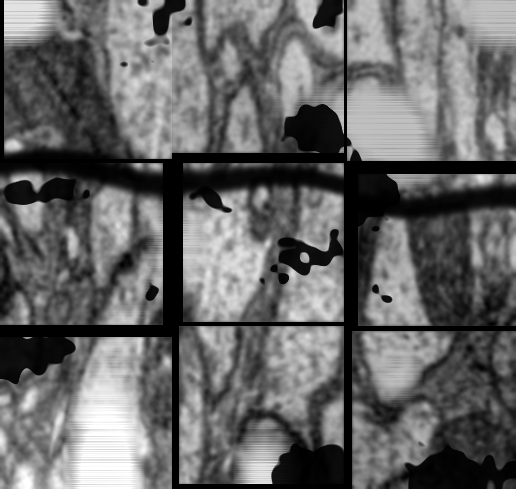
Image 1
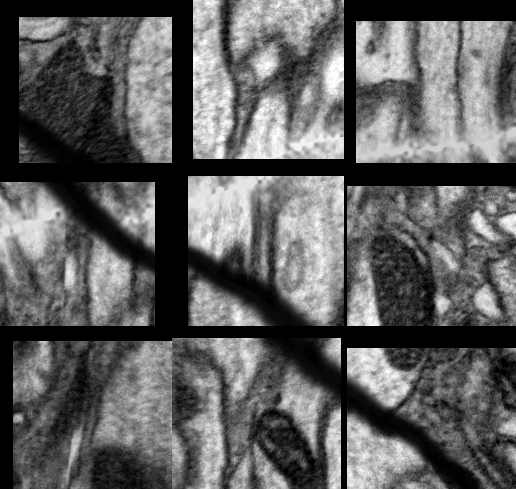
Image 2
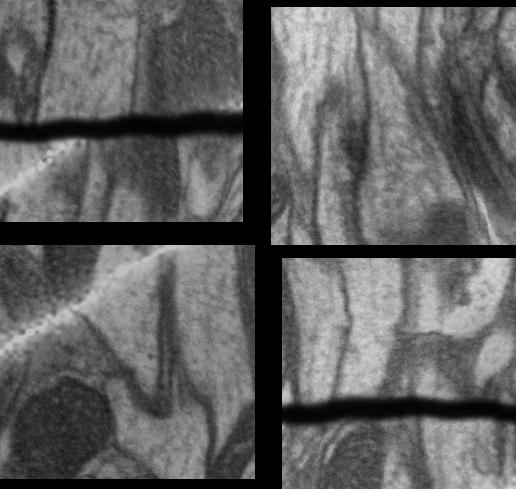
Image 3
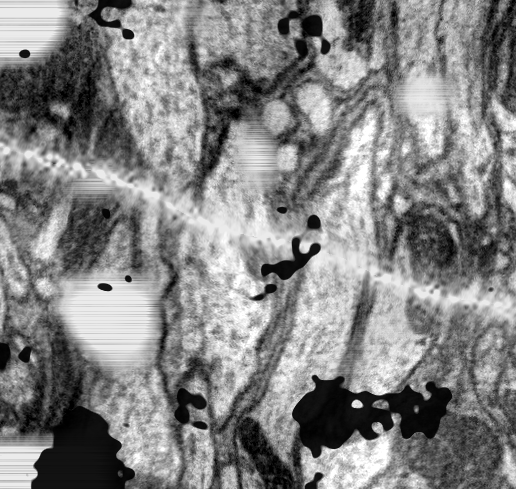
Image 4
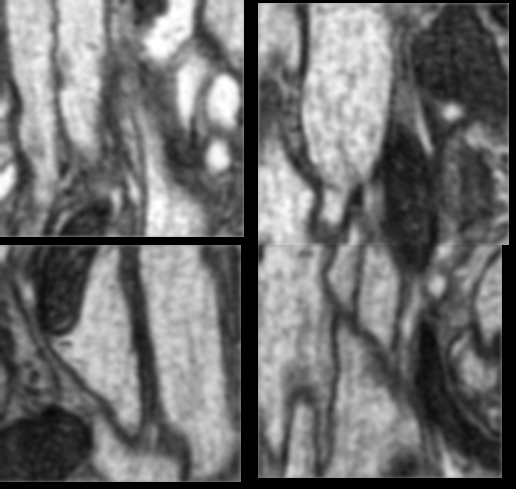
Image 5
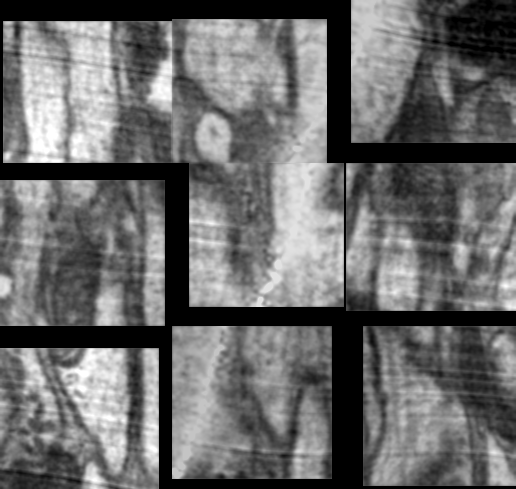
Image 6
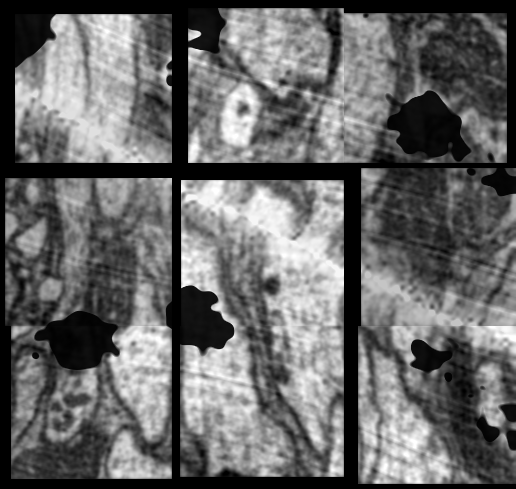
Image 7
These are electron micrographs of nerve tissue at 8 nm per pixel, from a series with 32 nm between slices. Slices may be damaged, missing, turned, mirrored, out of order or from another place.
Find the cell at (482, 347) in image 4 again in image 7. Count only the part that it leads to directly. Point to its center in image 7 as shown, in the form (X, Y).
(31, 380)

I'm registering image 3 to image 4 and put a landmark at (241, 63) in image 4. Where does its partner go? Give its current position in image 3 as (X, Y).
(4, 40)

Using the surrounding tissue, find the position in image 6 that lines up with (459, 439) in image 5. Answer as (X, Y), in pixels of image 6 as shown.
(500, 421)

